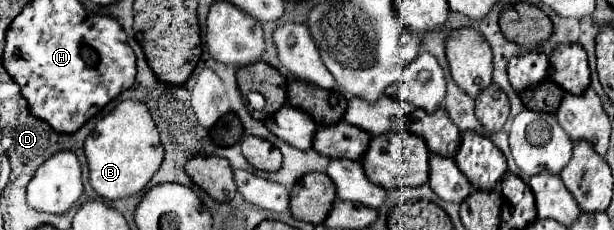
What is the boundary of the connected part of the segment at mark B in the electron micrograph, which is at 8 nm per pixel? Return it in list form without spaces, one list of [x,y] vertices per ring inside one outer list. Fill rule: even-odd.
[[[122,101],[112,113],[100,119],[86,137],[84,153],[90,169],[92,189],[108,201],[126,199],[140,193],[162,165],[162,145],[148,107],[140,101]]]

